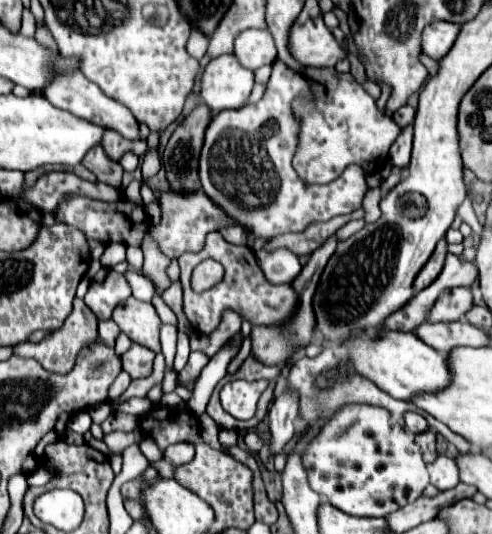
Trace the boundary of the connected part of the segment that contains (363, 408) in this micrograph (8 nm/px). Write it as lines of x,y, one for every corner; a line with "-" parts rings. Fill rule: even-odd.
369,404
341,406
307,444
301,458
309,486
329,504
351,516
387,516
389,512
417,500
417,496
421,496
429,484
429,474
421,448
415,442
415,434
409,432
405,424
399,424
385,408
375,408

